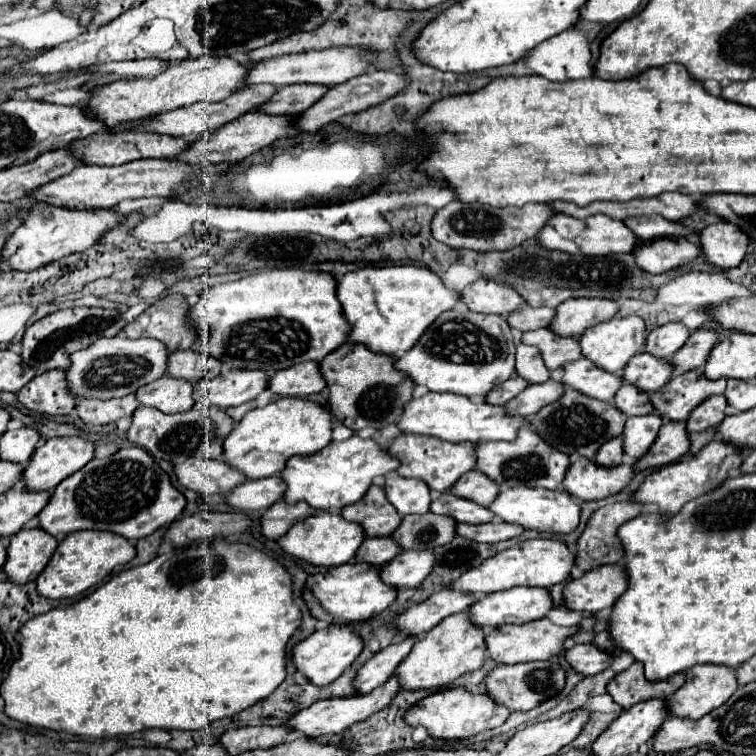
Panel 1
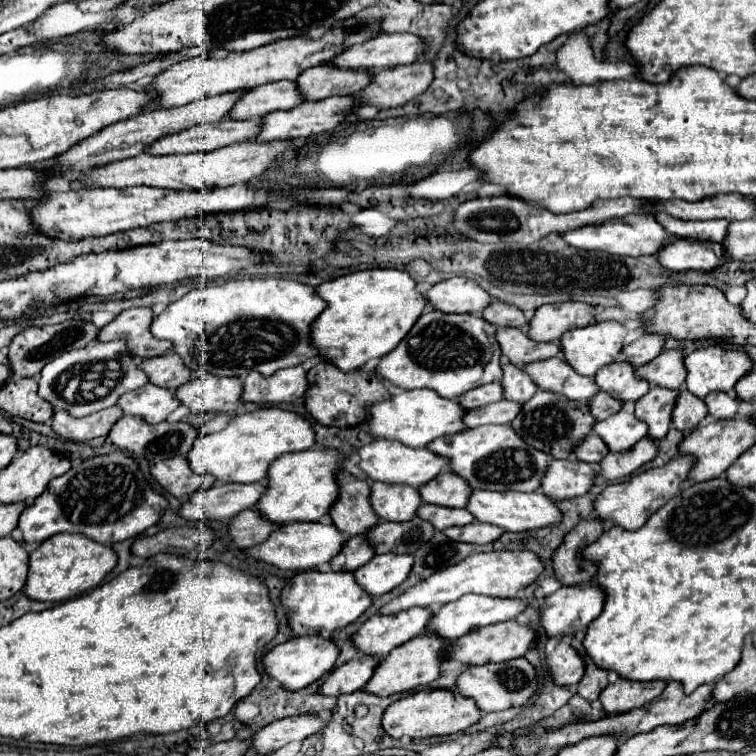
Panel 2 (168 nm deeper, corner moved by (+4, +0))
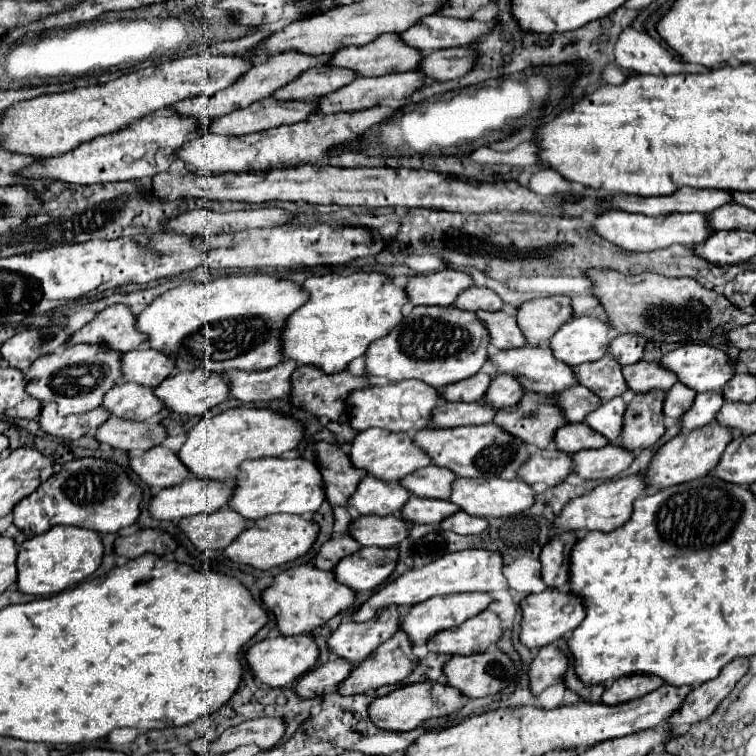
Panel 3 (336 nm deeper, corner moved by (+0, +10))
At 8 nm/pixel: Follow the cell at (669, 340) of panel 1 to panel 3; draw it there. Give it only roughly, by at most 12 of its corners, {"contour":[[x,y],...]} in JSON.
{"contour":[[617,335],[607,353],[621,365],[641,359],[637,335]]}

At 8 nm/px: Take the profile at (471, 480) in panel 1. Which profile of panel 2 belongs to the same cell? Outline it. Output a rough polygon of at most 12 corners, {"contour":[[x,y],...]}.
{"contour":[[443,471],[419,493],[425,503],[465,507],[473,489]]}

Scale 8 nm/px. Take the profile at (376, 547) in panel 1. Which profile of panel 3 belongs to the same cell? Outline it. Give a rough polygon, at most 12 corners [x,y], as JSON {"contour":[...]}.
{"contour":[[349,535],[329,539],[319,547],[313,563],[331,571],[339,559],[359,545]]}

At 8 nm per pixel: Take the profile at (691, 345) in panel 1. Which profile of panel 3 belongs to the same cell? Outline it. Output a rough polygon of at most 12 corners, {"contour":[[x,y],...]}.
{"contour":[[657,361],[623,367],[633,393],[667,391],[677,377]]}

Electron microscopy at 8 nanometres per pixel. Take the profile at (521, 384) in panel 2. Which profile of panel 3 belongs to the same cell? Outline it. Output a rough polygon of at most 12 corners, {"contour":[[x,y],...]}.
{"contour":[[497,375],[485,405],[505,409],[517,405],[523,387],[513,375]]}

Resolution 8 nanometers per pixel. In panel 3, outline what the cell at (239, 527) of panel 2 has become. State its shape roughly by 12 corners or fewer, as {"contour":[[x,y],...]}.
{"contour":[[225,507],[177,527],[199,551],[225,549],[247,527]]}

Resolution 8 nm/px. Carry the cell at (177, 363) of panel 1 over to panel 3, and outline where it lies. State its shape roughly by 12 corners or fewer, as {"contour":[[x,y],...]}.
{"contour":[[157,349],[121,355],[121,381],[157,387],[175,363]]}

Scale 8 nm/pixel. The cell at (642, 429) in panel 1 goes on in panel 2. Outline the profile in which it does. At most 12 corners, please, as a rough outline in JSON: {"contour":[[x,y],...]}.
{"contour":[[634,402],[593,427],[611,451],[627,451],[649,427]]}

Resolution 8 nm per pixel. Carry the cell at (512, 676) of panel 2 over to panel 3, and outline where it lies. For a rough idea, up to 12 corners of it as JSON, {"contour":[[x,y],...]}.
{"contour":[[495,647],[453,655],[447,685],[465,697],[493,695],[517,667]]}

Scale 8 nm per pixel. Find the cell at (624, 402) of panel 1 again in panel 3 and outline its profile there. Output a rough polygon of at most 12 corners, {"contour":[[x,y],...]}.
{"contour":[[573,385],[553,399],[569,423],[585,421],[601,399],[583,385]]}

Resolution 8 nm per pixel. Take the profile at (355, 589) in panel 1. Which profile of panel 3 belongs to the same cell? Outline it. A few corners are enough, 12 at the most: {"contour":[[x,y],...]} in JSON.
{"contour":[[313,565],[281,571],[261,593],[281,635],[307,635],[355,593]]}

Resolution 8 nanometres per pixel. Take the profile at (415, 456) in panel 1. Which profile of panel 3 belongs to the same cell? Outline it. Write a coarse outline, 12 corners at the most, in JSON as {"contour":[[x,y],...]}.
{"contour":[[365,429],[353,465],[401,481],[431,459],[407,433]]}

